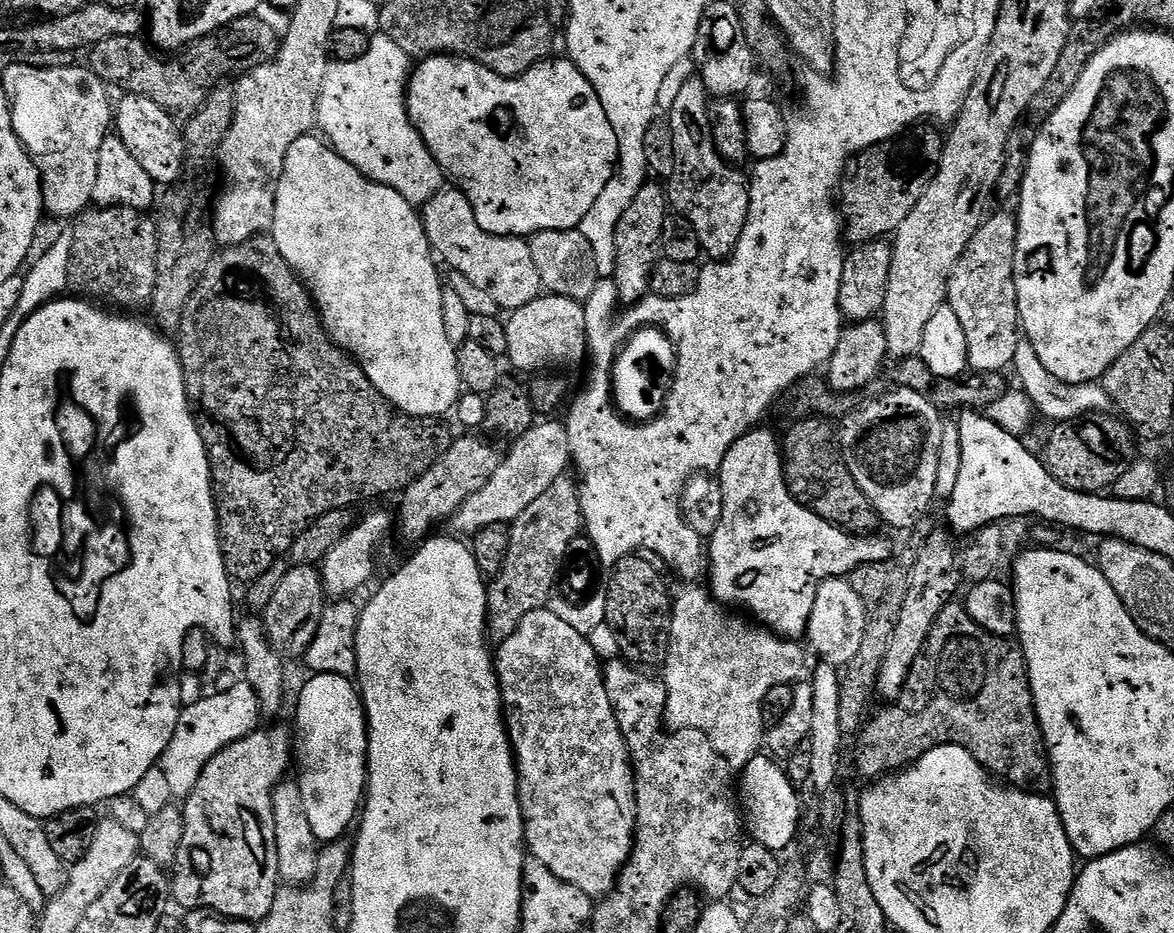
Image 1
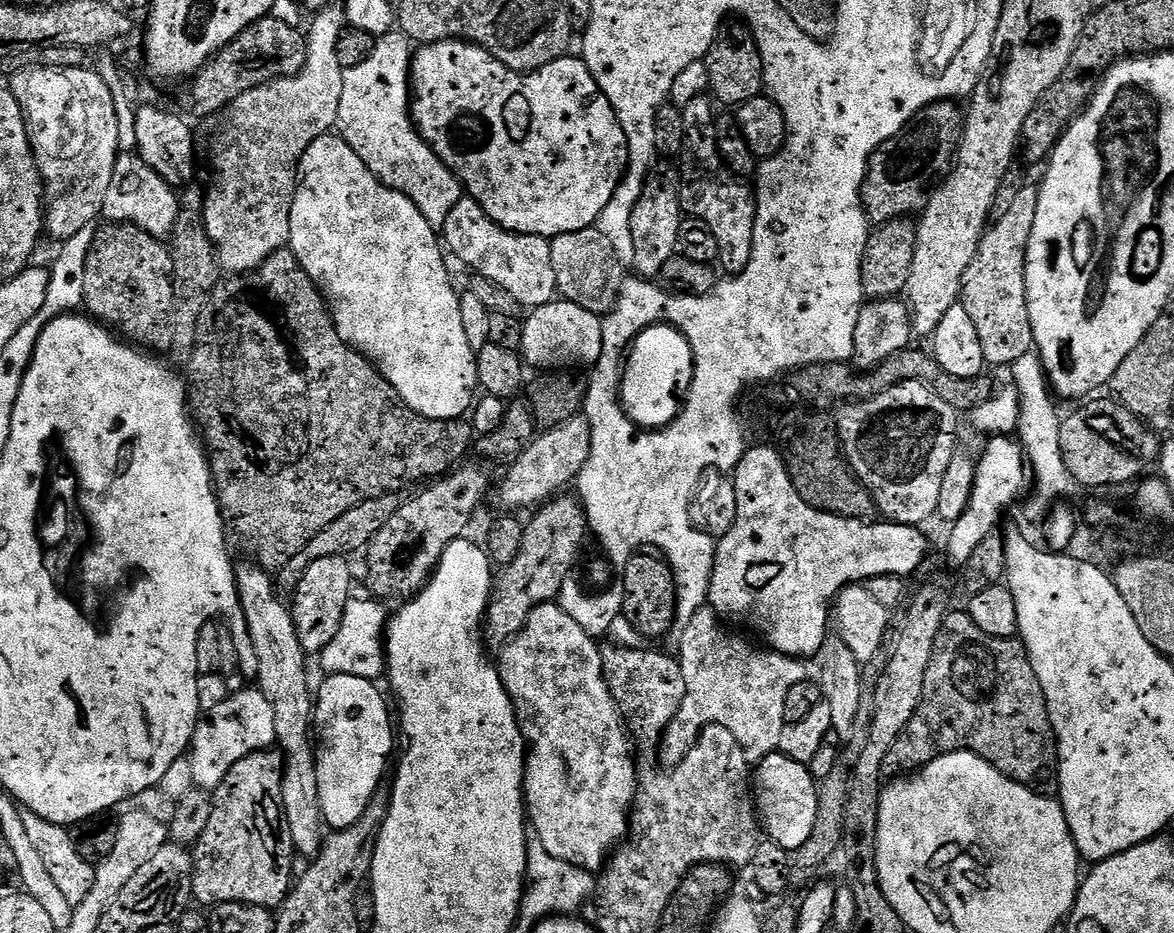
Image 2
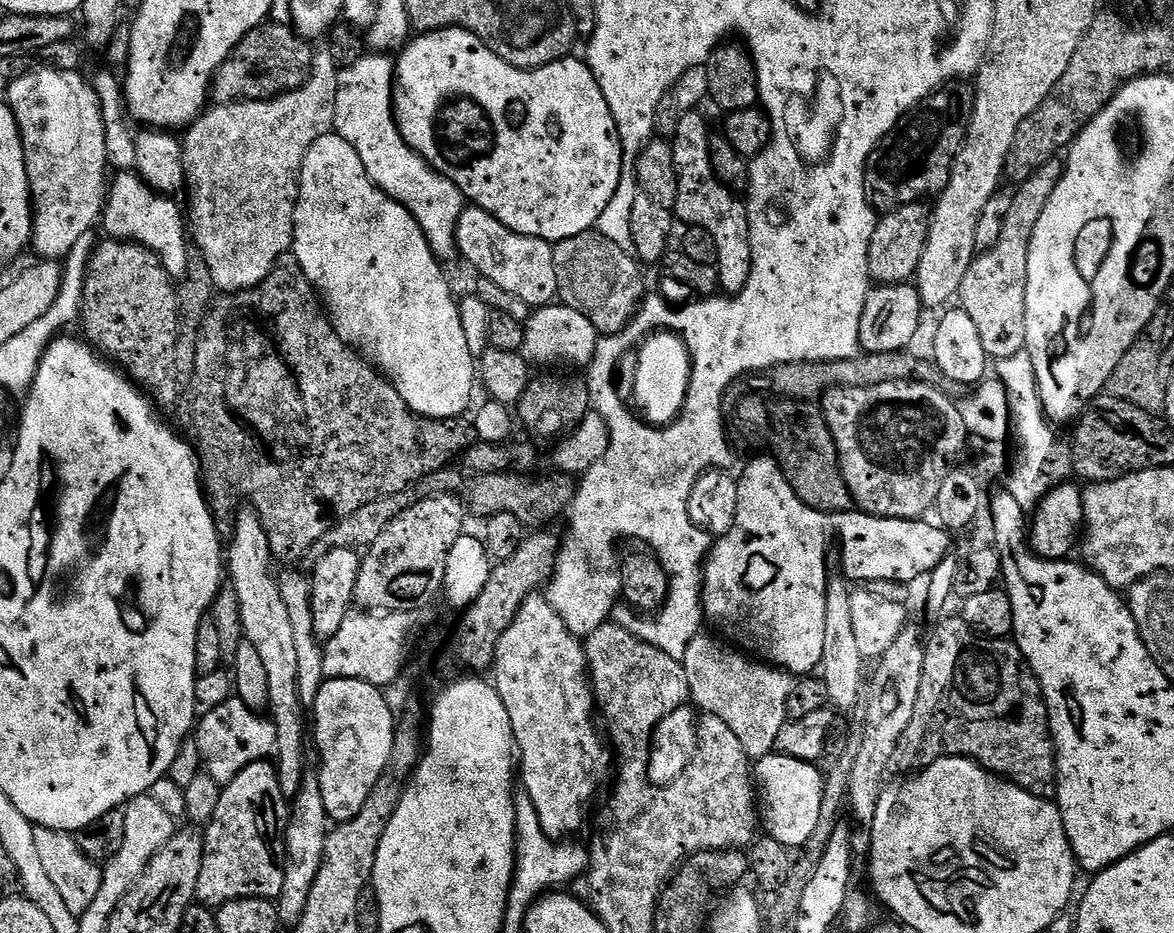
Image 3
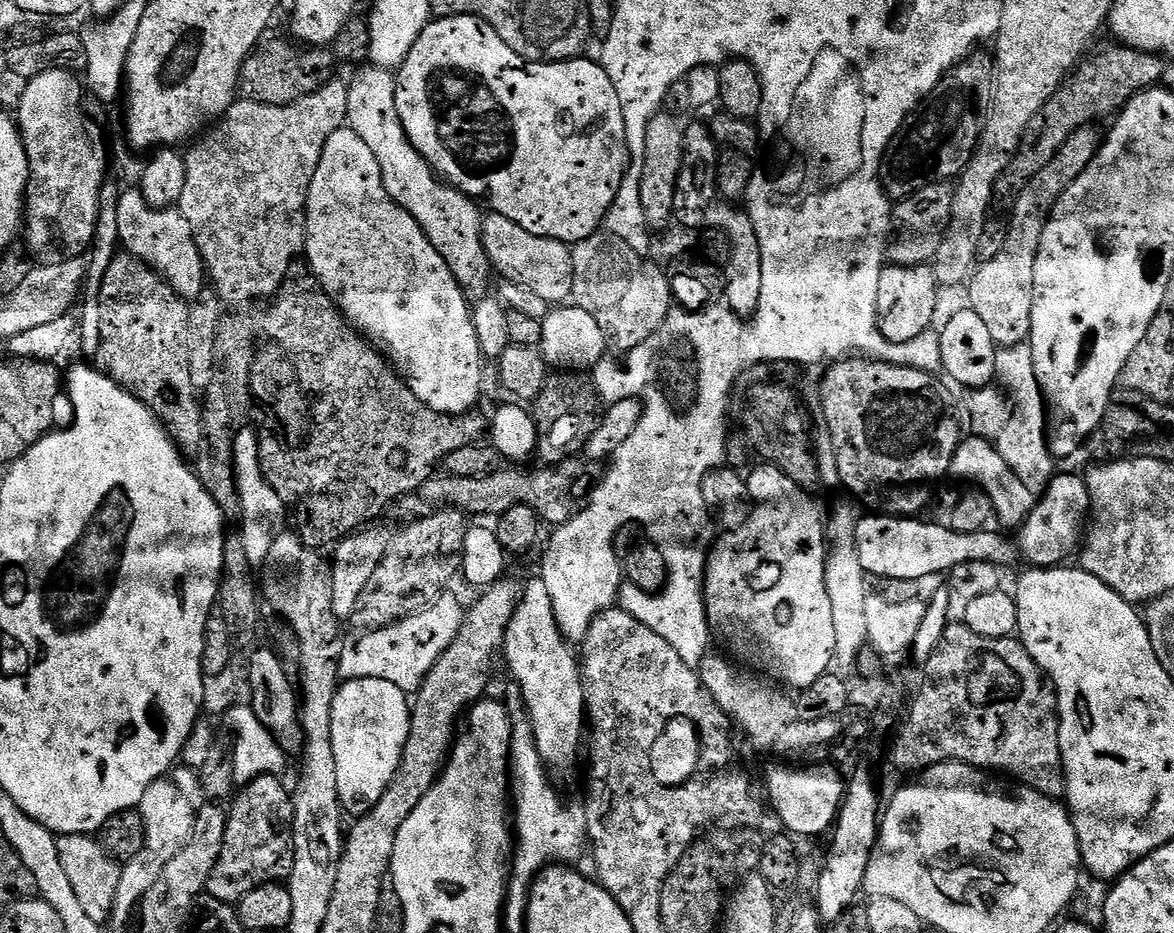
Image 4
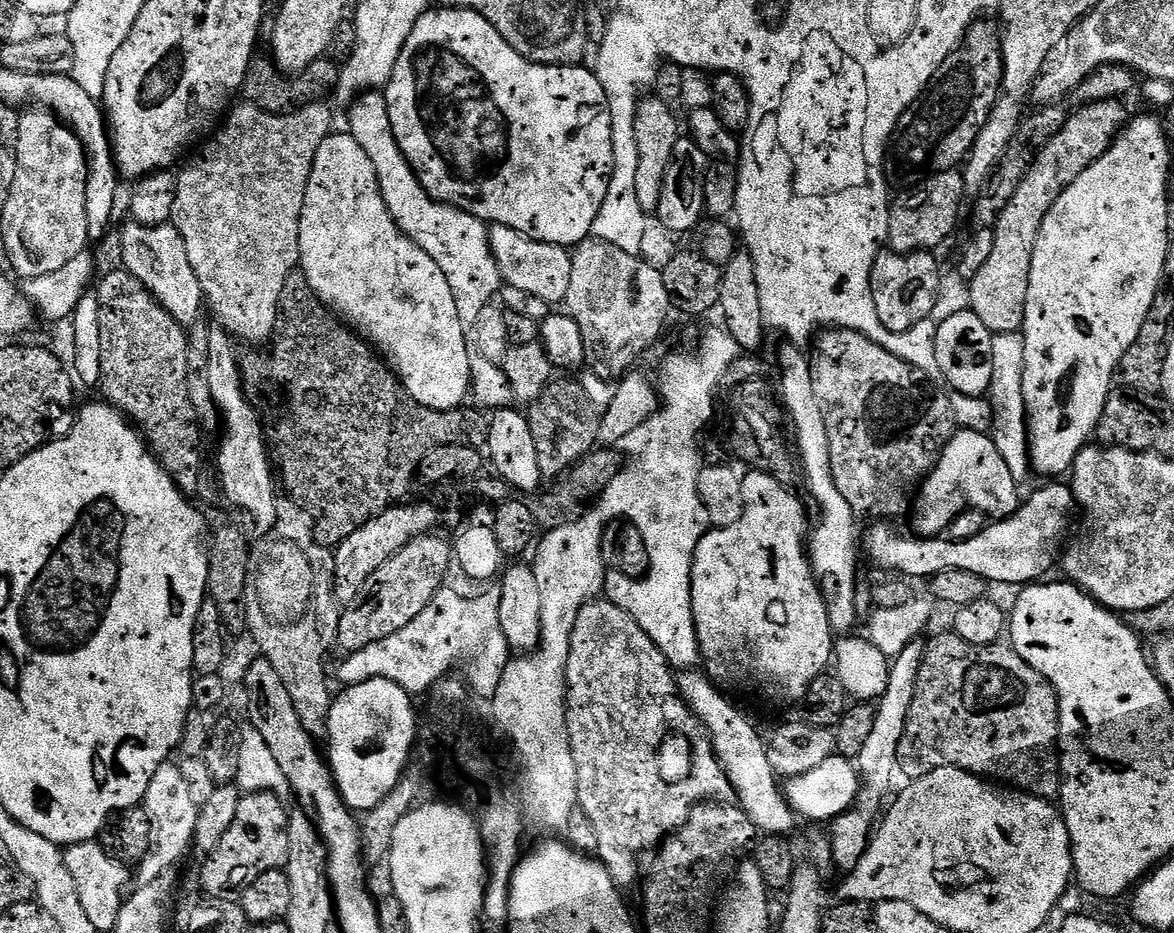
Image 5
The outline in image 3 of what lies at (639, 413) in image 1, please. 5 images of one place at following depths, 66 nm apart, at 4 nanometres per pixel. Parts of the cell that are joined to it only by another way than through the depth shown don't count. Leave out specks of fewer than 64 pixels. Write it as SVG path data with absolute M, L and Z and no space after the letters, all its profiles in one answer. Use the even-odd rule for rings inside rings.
M668 330L649 335L637 351L637 374L633 403L636 402L641 417L653 426L672 423L685 406L688 397L689 382L692 380L692 362L683 339Z

